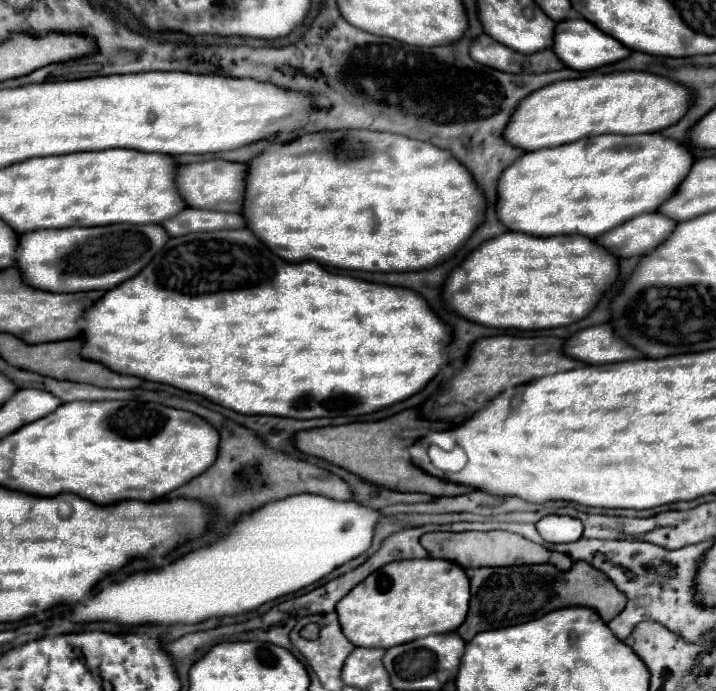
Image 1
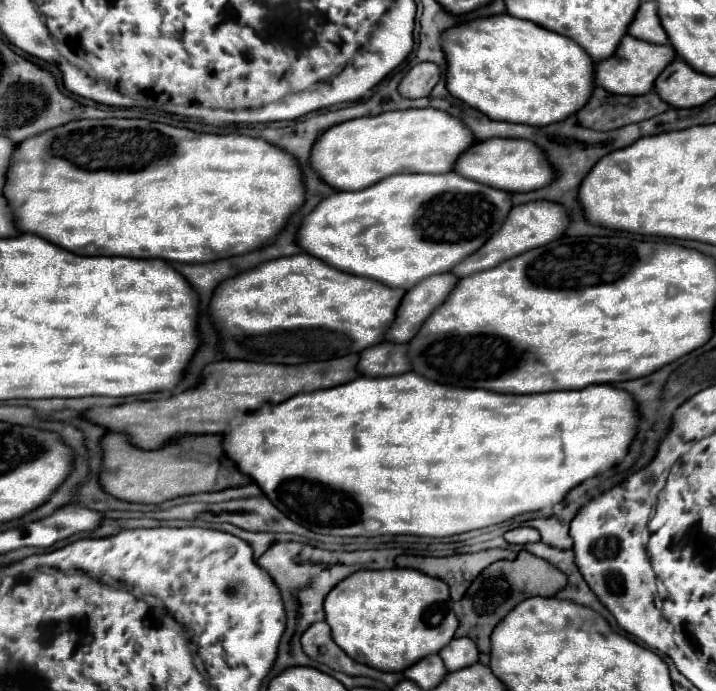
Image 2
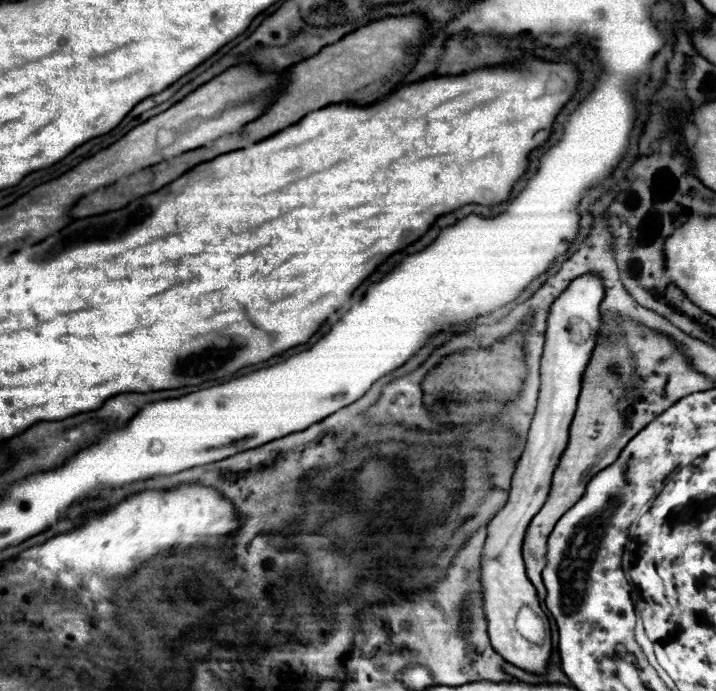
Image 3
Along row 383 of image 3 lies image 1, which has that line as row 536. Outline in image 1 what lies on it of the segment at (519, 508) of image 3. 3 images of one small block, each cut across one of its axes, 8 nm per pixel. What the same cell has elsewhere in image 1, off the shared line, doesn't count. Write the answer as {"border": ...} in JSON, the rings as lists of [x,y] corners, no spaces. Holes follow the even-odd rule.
{"border":[[[544,516],[536,530],[546,542],[576,542],[582,536],[582,522],[570,516]]]}

